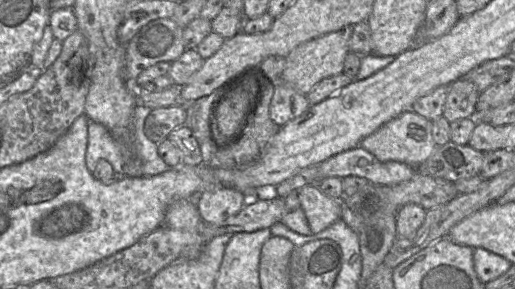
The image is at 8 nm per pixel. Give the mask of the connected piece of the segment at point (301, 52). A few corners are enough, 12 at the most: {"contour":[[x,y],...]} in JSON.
{"contour":[[354,25],[300,44],[282,83],[307,95],[339,75]]}

